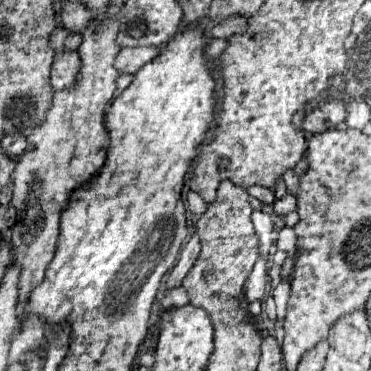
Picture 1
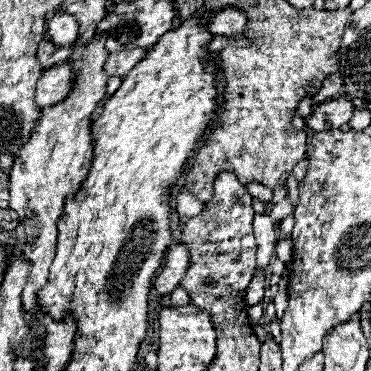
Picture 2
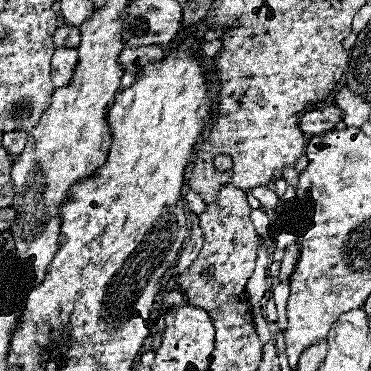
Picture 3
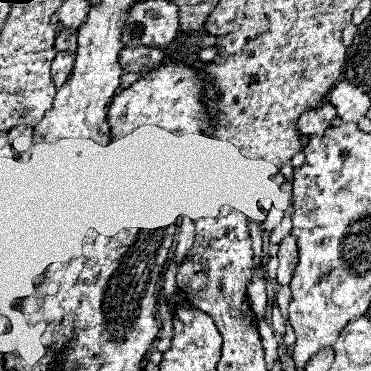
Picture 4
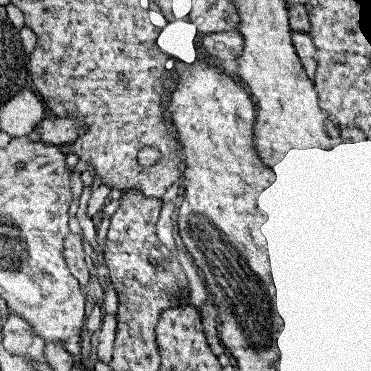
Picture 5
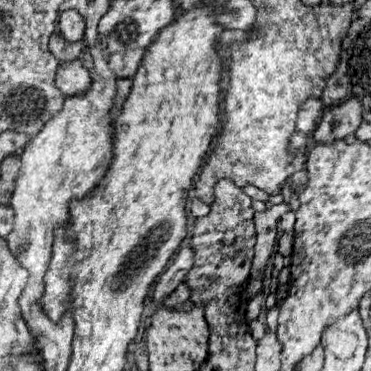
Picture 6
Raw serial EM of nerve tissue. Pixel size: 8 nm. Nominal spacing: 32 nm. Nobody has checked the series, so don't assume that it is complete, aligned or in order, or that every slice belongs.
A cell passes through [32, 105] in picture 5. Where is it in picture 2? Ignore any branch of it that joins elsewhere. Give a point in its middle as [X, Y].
[362, 120]

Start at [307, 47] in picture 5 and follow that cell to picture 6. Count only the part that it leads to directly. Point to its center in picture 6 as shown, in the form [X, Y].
[72, 80]

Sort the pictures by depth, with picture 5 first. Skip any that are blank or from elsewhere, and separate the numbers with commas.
5, 4, 3, 1, 2, 6

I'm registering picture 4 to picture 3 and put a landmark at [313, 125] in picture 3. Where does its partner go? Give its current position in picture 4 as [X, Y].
[312, 124]

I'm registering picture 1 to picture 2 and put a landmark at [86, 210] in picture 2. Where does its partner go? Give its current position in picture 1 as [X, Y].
[97, 208]

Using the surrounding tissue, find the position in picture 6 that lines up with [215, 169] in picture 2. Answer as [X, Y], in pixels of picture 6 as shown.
[215, 179]

